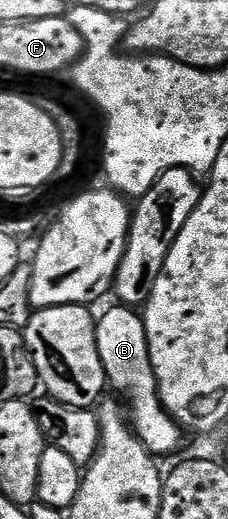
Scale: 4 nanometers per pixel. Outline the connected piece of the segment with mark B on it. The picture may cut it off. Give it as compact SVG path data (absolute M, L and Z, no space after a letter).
M114 304L97 319L96 348L104 364L107 383L116 390L128 409L131 429L146 449L156 456L174 451L180 444L184 432L177 422L167 413L159 400L158 381L151 366L148 352L148 336L143 315L137 309Z

